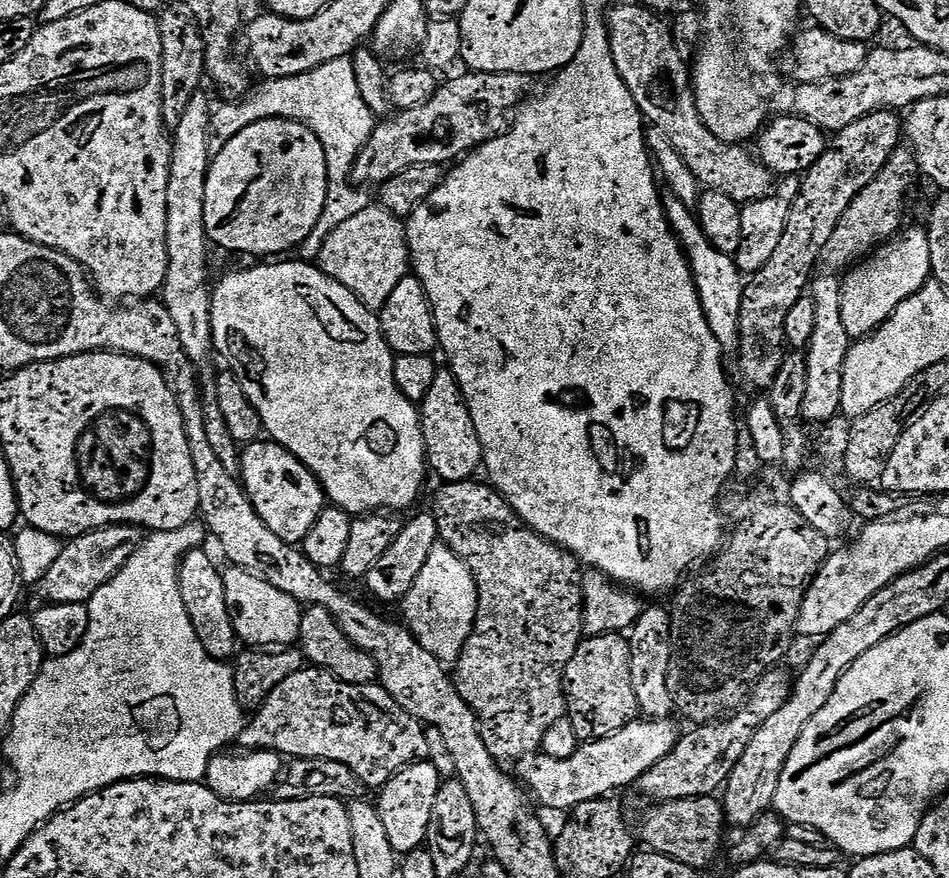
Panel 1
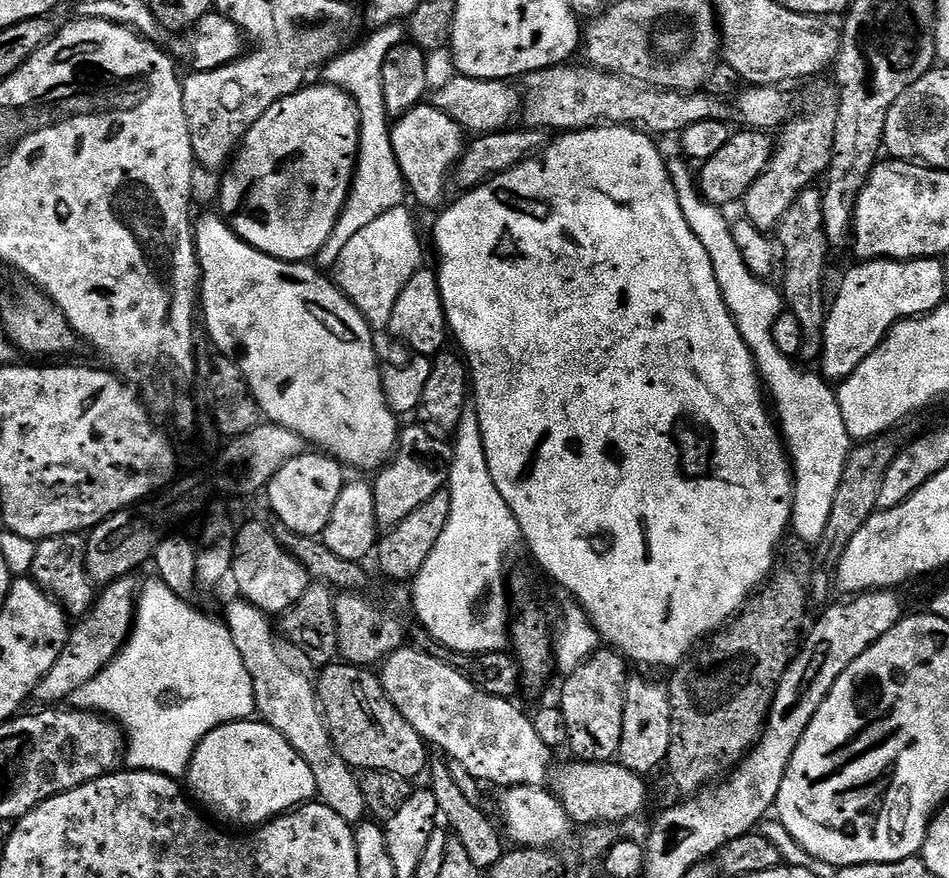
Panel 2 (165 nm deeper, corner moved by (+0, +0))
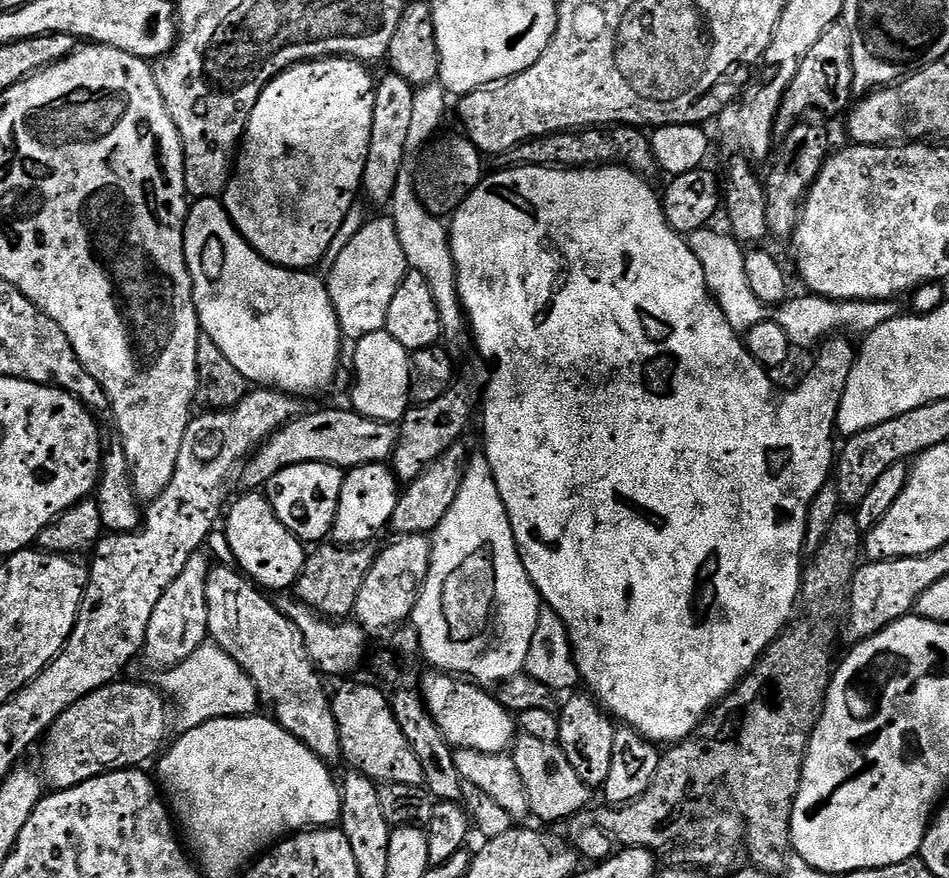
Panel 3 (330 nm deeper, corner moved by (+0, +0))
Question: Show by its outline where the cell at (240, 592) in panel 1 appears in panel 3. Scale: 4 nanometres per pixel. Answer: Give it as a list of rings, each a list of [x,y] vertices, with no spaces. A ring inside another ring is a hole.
[[[248,490],[243,494],[245,496],[233,502],[232,509],[231,504],[227,509],[228,525],[224,528],[228,548],[237,560],[235,563],[239,571],[269,593],[280,592],[283,588],[291,589],[304,569],[305,545],[289,528],[282,526],[274,514],[274,506],[263,491]]]

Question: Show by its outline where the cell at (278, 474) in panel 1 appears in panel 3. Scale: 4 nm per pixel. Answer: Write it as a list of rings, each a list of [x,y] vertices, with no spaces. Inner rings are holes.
[[[306,462],[284,468],[266,486],[268,501],[274,506],[274,514],[301,542],[320,542],[331,533],[336,520],[338,498],[342,494],[345,473],[333,464]]]

